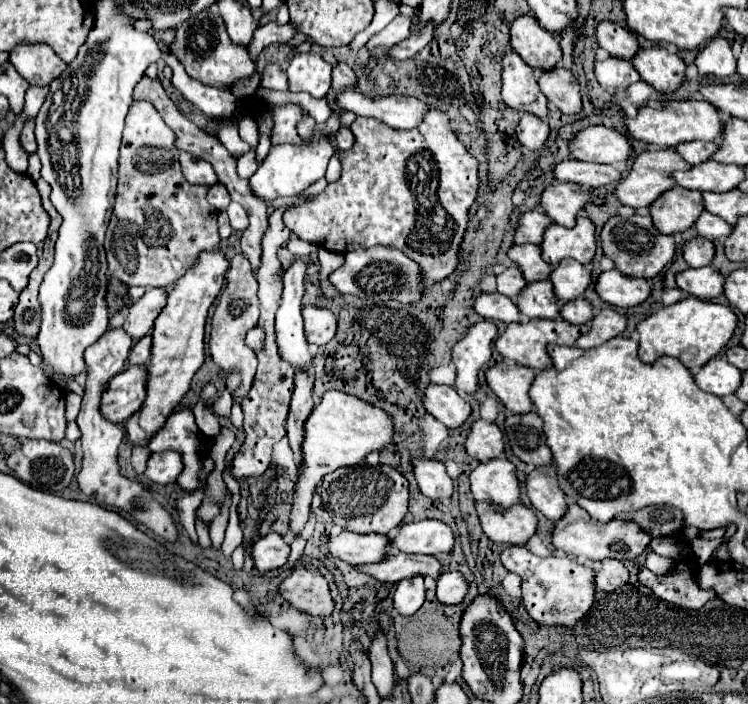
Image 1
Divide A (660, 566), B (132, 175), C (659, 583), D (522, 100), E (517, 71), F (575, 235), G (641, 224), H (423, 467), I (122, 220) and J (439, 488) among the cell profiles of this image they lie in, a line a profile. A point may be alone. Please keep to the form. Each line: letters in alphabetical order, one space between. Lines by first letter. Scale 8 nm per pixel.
A
B I
C
D E
F
G
H J

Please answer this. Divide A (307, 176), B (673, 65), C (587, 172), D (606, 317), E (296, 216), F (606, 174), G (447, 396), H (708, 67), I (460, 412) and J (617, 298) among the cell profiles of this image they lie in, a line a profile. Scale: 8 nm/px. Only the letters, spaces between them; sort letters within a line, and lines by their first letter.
A
B
C F
D
E
G I
H
J

